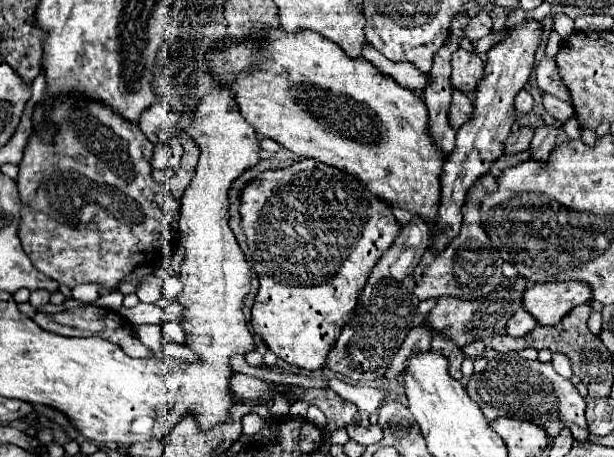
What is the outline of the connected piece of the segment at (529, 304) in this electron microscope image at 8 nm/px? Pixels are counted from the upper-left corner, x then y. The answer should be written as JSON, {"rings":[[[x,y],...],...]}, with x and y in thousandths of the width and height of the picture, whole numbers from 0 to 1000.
{"rings":[[[886,617],[870,621],[853,639],[853,674],[879,705],[902,713],[935,670],[958,665],[964,635],[951,617]]]}

